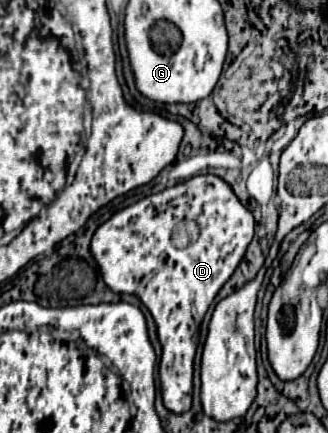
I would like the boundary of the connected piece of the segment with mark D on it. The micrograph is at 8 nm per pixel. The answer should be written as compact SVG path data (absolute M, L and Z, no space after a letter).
M207 173L195 175L157 195L129 205L127 209L115 213L109 221L105 221L91 239L91 253L101 267L107 287L115 293L135 293L155 319L157 337L163 349L159 363L161 393L165 407L173 413L185 413L191 409L193 357L197 349L199 325L223 283L241 263L247 245L253 239L253 233L255 219L251 211L243 207L227 181Z

